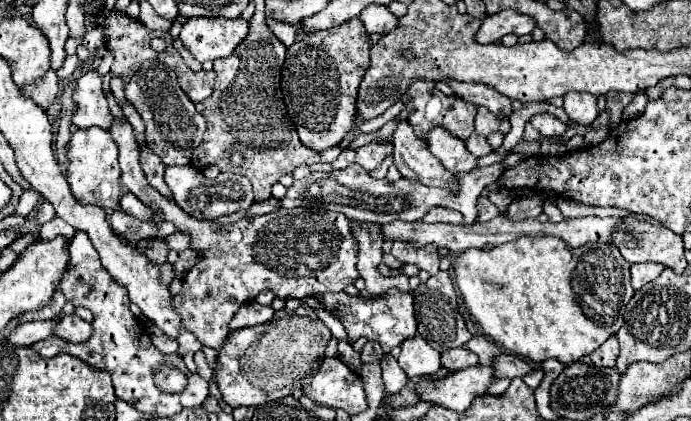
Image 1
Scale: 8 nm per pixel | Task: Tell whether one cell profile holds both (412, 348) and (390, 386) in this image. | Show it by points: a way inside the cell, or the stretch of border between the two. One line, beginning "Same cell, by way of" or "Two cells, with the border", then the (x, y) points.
Two cells, with the border (397, 359), (398, 364), (401, 366), (401, 369), (403, 369), (403, 371), (407, 374), (408, 378)

